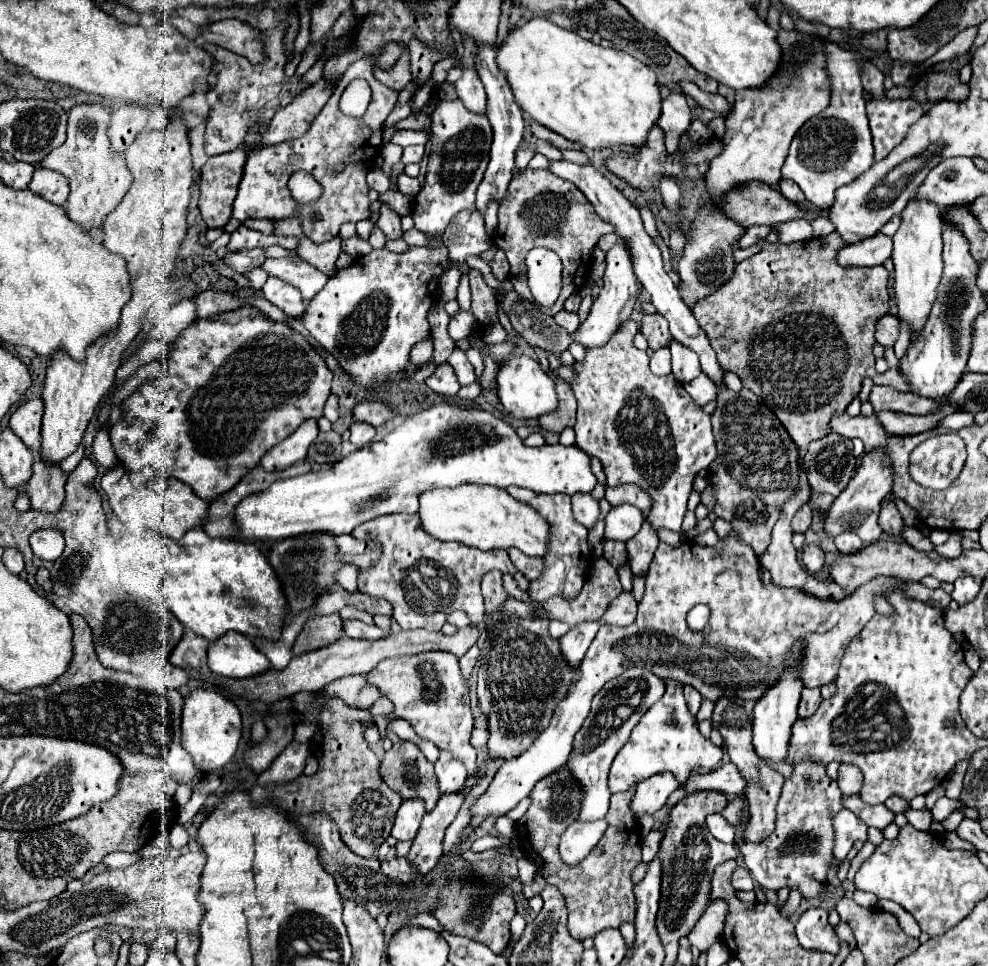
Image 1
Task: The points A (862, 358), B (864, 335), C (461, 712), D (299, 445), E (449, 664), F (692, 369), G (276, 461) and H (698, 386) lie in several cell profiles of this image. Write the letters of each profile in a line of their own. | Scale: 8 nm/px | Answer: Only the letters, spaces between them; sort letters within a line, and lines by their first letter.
A B
C E
D G
F
H

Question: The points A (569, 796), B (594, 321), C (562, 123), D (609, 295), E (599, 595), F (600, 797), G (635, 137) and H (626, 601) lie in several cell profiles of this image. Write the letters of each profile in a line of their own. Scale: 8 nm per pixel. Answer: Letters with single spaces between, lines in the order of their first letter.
A
B D
C G
E
F
H

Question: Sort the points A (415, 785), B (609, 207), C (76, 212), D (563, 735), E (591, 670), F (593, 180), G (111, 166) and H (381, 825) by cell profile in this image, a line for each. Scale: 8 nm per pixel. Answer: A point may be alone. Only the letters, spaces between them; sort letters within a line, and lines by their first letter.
A
B F
C G
D E
H

